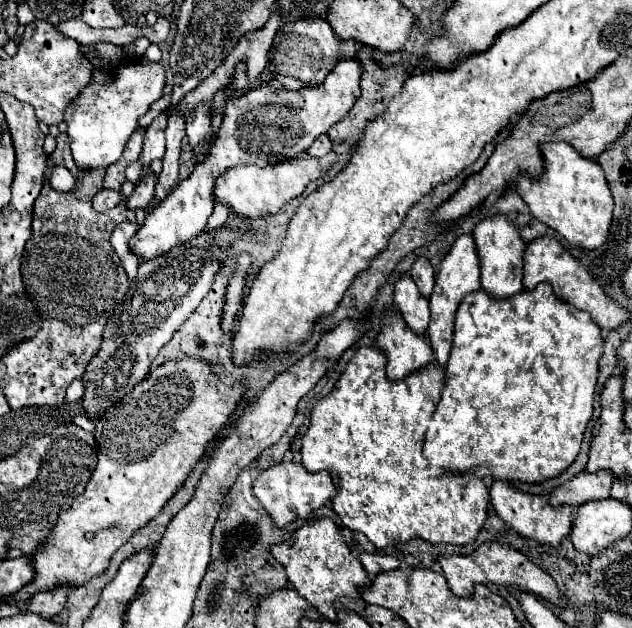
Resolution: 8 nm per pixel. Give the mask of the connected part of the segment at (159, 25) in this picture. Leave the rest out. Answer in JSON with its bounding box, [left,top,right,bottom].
[142,17,170,43]

